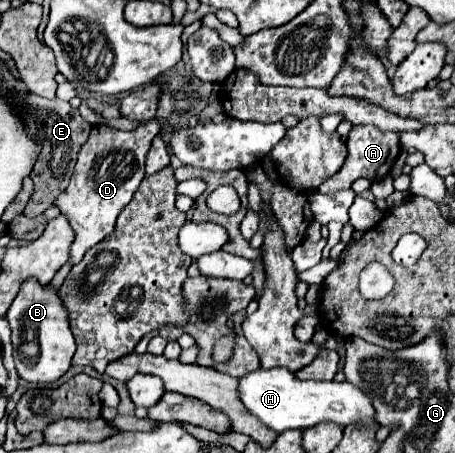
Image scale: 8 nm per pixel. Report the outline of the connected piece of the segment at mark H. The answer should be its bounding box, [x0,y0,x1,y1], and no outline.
[238,367,374,433]

